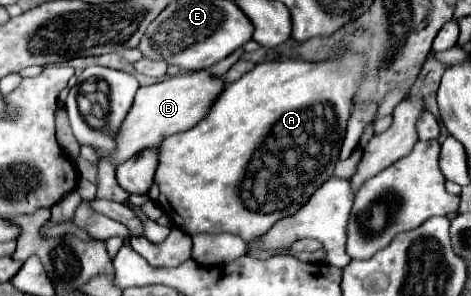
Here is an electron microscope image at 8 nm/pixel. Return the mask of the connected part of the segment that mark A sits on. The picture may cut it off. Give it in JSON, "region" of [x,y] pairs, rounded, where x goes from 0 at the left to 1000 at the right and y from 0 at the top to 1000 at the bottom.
{"region":[[[735,179],[735,193],[713,193],[701,206],[684,213],[658,213],[645,199],[607,199],[607,206],[561,206],[548,213],[535,240],[514,253],[505,274],[488,280],[471,321],[459,334],[450,355],[446,382],[408,436],[391,449],[374,449],[365,463],[352,463],[348,483],[340,490],[340,551],[331,571],[331,611],[340,632],[340,666],[335,686],[344,713],[361,733],[361,747],[382,767],[399,794],[416,787],[493,787],[514,801],[518,814],[531,814],[544,794],[561,794],[586,747],[624,726],[650,679],[679,639],[679,625],[705,598],[709,557],[730,476],[735,449],[735,416],[743,402],[747,375],[747,334],[752,314],[760,307],[760,287],[769,280],[769,233],[777,233],[777,193],[760,193],[760,179]]]}

